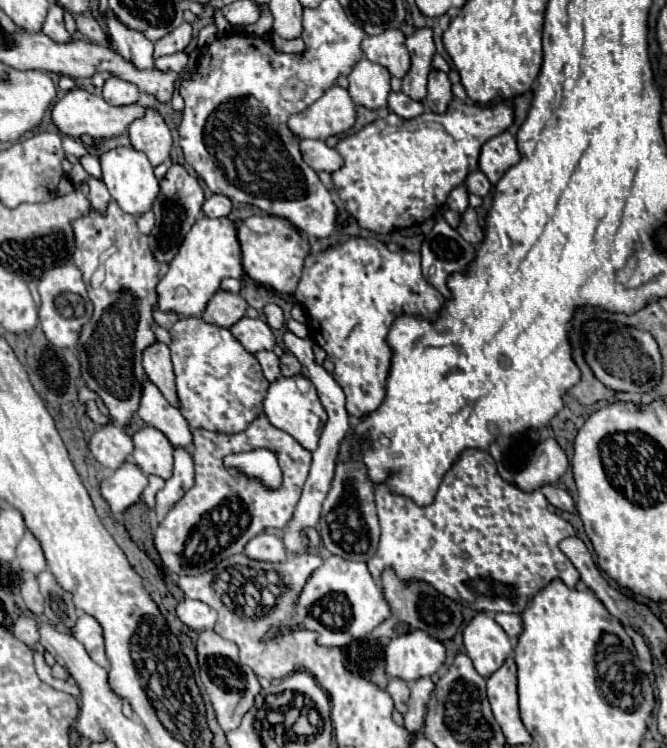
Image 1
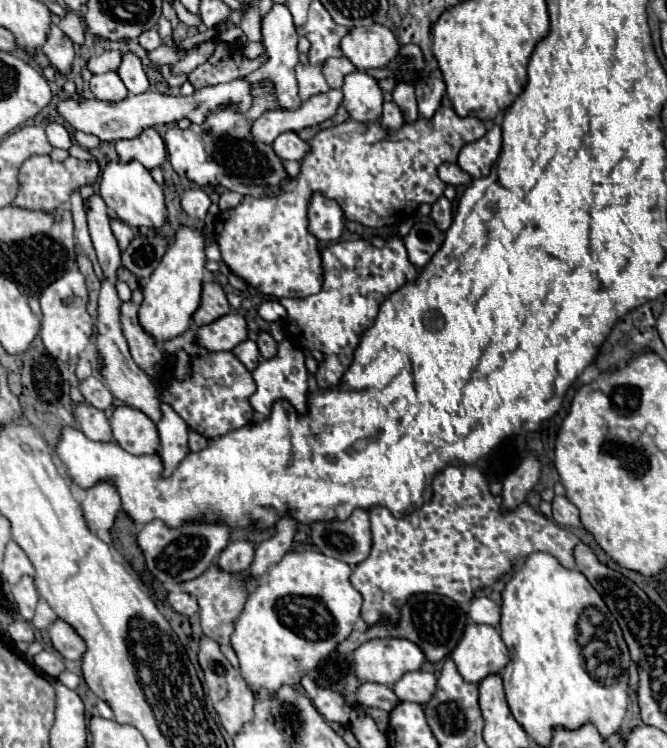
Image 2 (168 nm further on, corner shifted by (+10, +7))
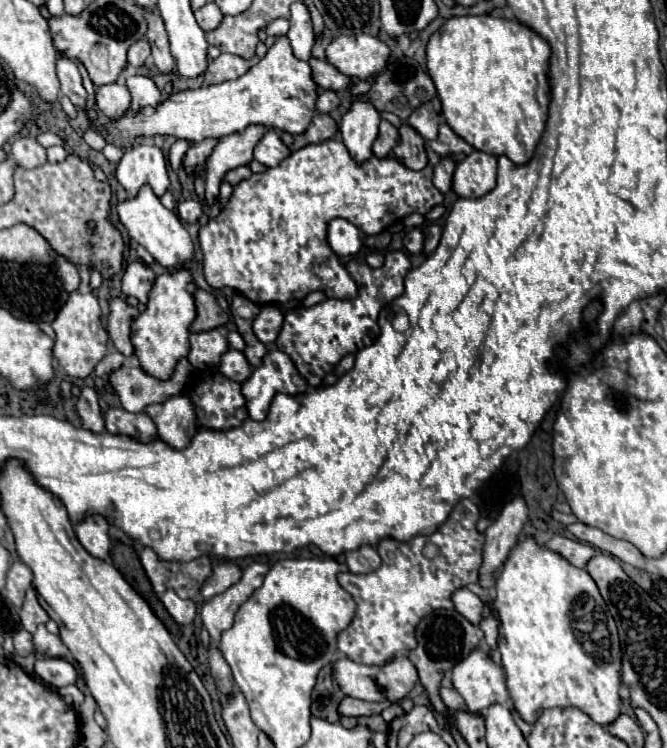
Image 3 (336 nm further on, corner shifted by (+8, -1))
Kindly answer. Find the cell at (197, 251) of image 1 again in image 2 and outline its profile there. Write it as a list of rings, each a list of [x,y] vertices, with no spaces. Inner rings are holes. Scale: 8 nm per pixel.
[[[181,226],[175,242],[167,248],[163,260],[153,270],[149,280],[143,284],[143,302],[139,306],[141,328],[157,342],[163,344],[173,336],[181,336],[191,324],[191,316],[199,306],[201,282],[205,270],[205,234],[189,226]]]

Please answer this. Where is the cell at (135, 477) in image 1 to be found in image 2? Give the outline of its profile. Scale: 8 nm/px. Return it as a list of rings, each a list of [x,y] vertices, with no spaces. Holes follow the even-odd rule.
[[[101,482],[85,492],[81,508],[89,530],[95,534],[97,530],[111,530],[113,520],[121,508],[121,498],[109,482]]]

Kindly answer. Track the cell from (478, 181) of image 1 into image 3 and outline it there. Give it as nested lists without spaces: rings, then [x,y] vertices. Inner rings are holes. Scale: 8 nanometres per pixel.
[[[443,158],[437,166],[435,166],[435,174],[433,174],[433,184],[439,192],[449,192],[451,190],[451,180],[453,180],[453,172],[455,172],[455,162],[449,158]]]

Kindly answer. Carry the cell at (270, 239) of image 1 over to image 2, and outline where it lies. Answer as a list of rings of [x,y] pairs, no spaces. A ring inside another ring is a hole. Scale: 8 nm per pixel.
[[[439,108],[431,120],[419,118],[413,124],[403,124],[395,134],[385,132],[377,122],[359,124],[355,120],[321,130],[309,140],[309,152],[301,160],[301,172],[281,182],[281,194],[261,198],[243,196],[235,208],[215,216],[213,236],[221,250],[221,262],[261,294],[275,298],[301,298],[317,294],[321,290],[321,252],[319,242],[313,242],[313,234],[307,228],[307,208],[313,194],[323,194],[331,200],[337,200],[345,216],[359,224],[371,228],[397,224],[399,220],[411,218],[419,204],[433,204],[443,194],[445,184],[439,180],[437,168],[443,162],[455,162],[459,150],[465,144],[479,140],[483,134],[485,124],[481,120],[459,118],[453,108]]]

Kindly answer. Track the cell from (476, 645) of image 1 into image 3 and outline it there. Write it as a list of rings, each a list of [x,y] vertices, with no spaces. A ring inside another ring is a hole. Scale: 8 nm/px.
[[[477,646],[453,668],[453,686],[473,712],[483,712],[495,702],[509,702],[505,670],[491,658],[489,648],[483,646]]]

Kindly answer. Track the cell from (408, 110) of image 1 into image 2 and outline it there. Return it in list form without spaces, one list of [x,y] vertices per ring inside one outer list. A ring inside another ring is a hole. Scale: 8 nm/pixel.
[[[385,102],[385,104],[383,104],[383,116],[381,116],[379,124],[381,124],[381,128],[385,128],[387,132],[395,132],[397,128],[401,128],[403,116],[401,116],[401,110],[397,108],[395,102]],[[389,128],[395,128],[395,130],[389,130]]]

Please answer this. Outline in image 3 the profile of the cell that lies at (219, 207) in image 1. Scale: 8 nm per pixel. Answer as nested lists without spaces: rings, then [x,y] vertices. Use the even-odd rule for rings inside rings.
[[[183,200],[177,206],[177,214],[183,224],[195,224],[203,216],[203,204],[199,200]]]

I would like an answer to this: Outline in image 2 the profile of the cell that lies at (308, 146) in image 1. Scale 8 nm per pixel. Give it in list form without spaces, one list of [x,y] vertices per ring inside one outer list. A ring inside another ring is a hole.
[[[283,132],[273,140],[271,148],[277,156],[281,156],[281,160],[301,160],[309,146],[295,132]]]

